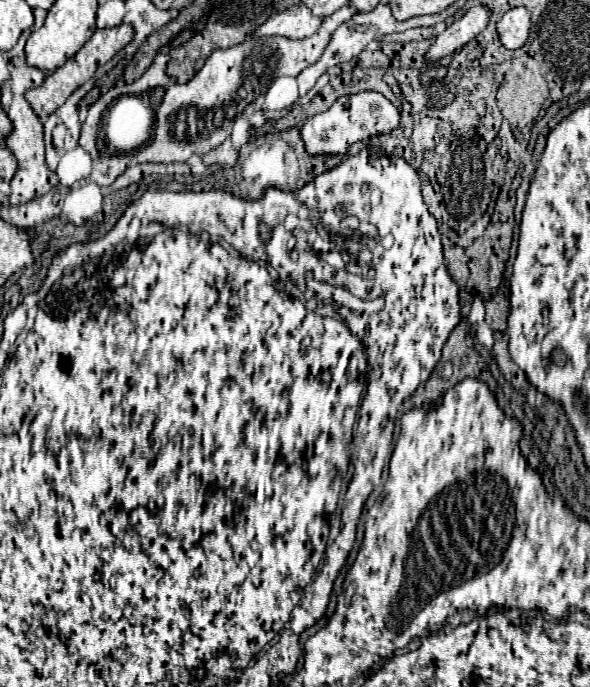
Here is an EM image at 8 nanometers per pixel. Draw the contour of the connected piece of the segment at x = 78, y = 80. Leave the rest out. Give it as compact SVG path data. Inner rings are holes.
M118 25L118 27L112 27L112 29L96 29L94 35L84 43L84 47L74 55L70 57L62 67L58 67L56 71L52 71L46 81L40 85L40 87L34 87L26 93L26 101L32 105L34 113L46 121L50 113L54 113L60 105L64 105L64 101L80 87L84 85L100 65L108 63L120 49L124 49L130 41L134 39L134 27L132 25Z

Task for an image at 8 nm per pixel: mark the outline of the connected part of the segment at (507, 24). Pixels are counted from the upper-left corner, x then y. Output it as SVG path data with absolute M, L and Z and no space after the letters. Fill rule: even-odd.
M514 7L498 21L498 35L506 49L520 49L530 33L530 13L526 7Z

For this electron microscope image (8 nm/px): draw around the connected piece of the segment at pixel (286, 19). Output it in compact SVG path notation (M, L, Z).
M294 5L286 11L272 15L264 25L256 29L254 35L268 37L268 35L282 35L288 39L304 39L316 33L322 25L322 17L312 15L306 5Z

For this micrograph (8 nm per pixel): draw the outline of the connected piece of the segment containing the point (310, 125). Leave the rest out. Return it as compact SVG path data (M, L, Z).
M362 91L356 95L340 97L330 109L314 115L302 125L302 139L310 155L346 155L348 147L356 141L364 141L372 135L384 135L396 129L400 123L398 109L382 95L374 91Z

